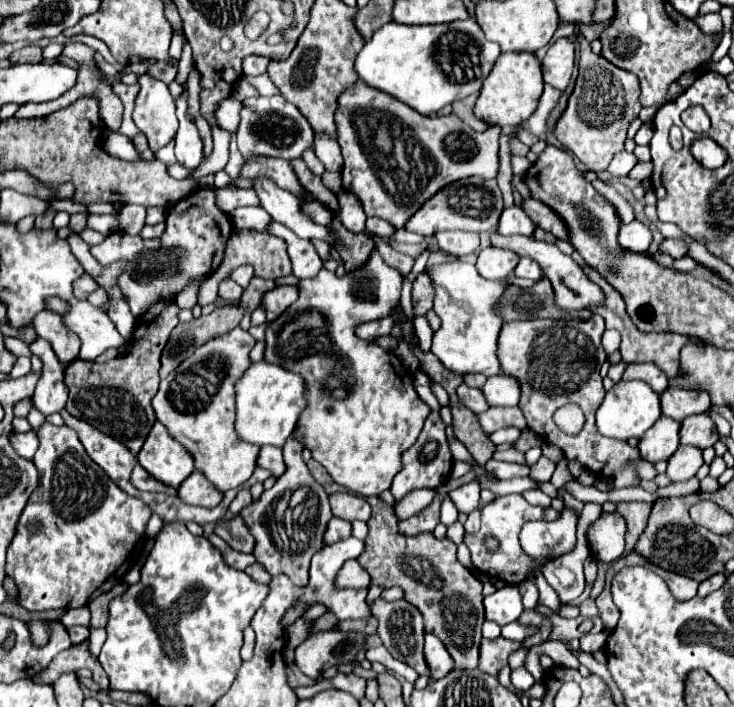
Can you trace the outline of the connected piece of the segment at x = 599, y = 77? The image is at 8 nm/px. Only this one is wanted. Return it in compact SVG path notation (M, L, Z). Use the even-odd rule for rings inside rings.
M582 41L580 49L580 75L554 133L558 141L568 147L590 171L604 171L612 157L624 149L628 125L642 109L638 101L640 81L634 73L614 67L602 55L594 55L590 51L590 43Z

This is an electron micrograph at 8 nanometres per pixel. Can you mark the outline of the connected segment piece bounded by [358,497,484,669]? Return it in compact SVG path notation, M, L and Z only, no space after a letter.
M368 497L368 503L372 505L372 517L368 521L364 553L358 557L358 563L370 573L374 585L398 585L404 589L404 599L420 609L426 631L444 643L456 669L476 669L484 623L480 579L456 559L456 545L452 541L438 541L432 533L420 533L416 537L402 535L392 505L380 497Z

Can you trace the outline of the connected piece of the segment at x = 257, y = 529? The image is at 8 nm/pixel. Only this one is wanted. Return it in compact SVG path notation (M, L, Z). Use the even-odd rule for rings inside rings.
M290 435L290 437L288 437L288 441L286 441L286 445L284 445L284 463L286 463L286 467L288 467L288 469L286 469L286 473L284 473L284 475L282 475L282 477L278 477L278 479L276 479L276 483L274 483L274 487L272 487L272 489L268 489L268 491L264 491L264 493L262 493L262 497L260 497L260 499L258 499L258 501L254 501L254 503L252 503L252 505L250 505L250 507L246 507L246 509L244 509L244 511L242 511L242 513L240 513L240 515L242 515L242 517L244 517L244 521L246 521L246 525L248 525L248 529L250 529L250 531L252 531L252 535L254 535L254 537L256 537L256 549L254 549L254 557L256 557L256 561L258 561L258 563L260 563L260 565L262 565L262 567L264 567L264 569L266 569L266 571L268 571L268 573L270 573L270 575L272 575L272 577L276 577L276 575L286 575L286 577L288 577L288 579L290 579L290 581L294 581L294 583L296 583L296 585L298 585L298 587L302 587L302 585L306 585L306 583L308 583L308 567L310 567L310 559L312 559L312 555L314 555L314 553L316 553L316 551L320 551L320 549L322 549L322 537L324 537L324 531L326 531L326 525L328 525L328 521L330 521L330 519L332 519L332 511L330 511L330 503L328 503L328 495L326 495L326 491L324 491L324 489L322 489L322 485L320 485L320 483L316 483L316 481L314 481L314 477L312 477L312 475L310 475L310 471L308 471L308 467L306 467L306 463L304 463L304 459L302 459L302 449L304 449L304 445L302 445L302 443L300 443L300 439L298 439L298 437L296 437L296 435ZM300 487L308 487L308 489L310 489L310 491L312 491L312 493L314 493L314 495L316 495L316 497L318 497L318 503L320 503L320 509L310 509L310 519L306 519L306 517L304 517L304 515L306 515L306 513L304 513L304 511L308 511L308 509L288 509L288 503L286 503L286 501L282 501L282 497L288 497L288 495L292 495L292 493L294 493L294 491L296 491L296 489L300 489Z

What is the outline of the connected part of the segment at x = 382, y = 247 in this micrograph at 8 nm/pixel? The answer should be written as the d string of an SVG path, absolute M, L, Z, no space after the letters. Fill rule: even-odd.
M376 237L376 239L374 239L374 243L376 243L376 247L378 247L378 251L380 251L382 259L384 259L390 267L398 269L398 271L402 273L402 277L406 279L406 277L408 277L408 273L410 273L410 271L412 271L412 267L414 267L414 259L412 259L412 257L408 257L408 255L404 255L404 253L394 251L394 249L392 249L386 241L382 241L380 237Z

